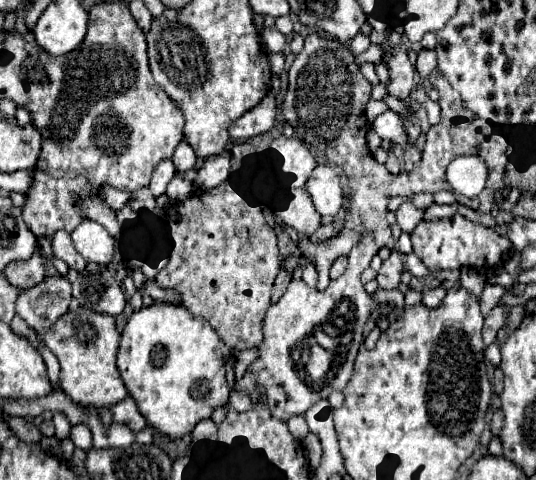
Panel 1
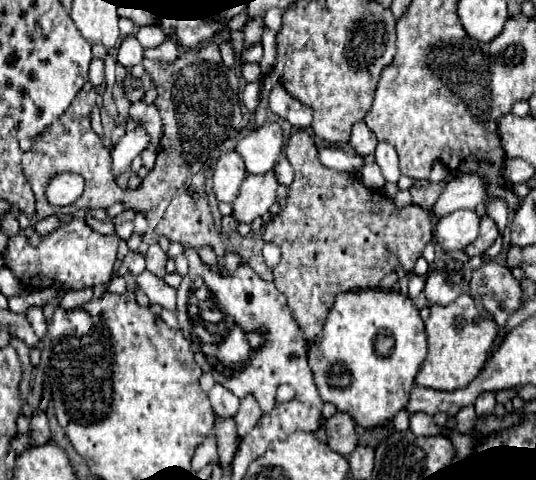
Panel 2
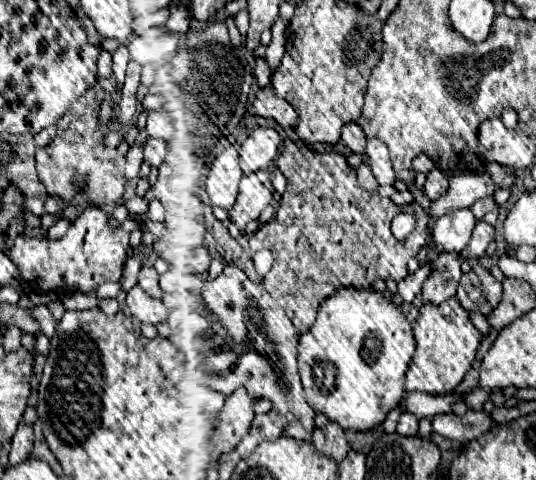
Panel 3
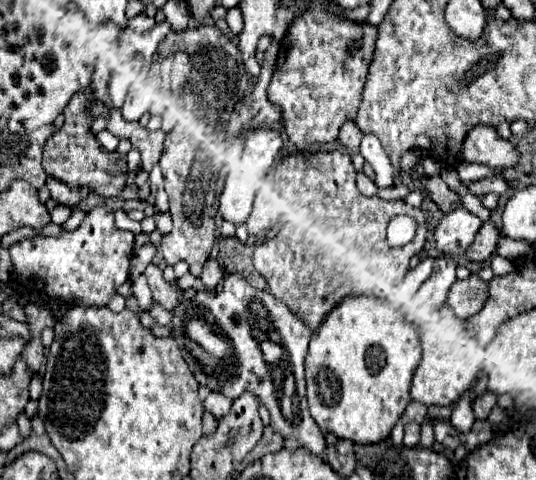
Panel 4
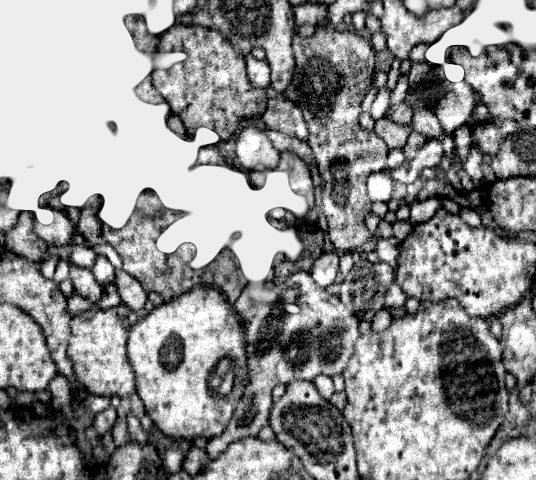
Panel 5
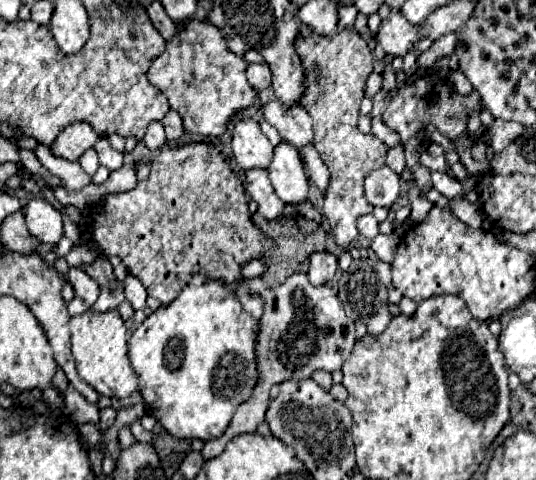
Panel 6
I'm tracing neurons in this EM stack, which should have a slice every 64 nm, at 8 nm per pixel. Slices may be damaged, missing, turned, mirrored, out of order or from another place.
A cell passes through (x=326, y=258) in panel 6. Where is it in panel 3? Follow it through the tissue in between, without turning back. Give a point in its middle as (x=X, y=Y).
(x=200, y=260)

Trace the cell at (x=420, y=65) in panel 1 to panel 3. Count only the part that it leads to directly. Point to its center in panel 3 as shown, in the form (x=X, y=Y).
(x=105, y=63)

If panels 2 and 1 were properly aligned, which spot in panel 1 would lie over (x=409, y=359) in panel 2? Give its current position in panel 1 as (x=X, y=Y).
(x=136, y=371)

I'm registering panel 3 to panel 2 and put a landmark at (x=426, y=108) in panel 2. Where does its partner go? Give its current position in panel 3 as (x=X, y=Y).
(x=415, y=112)

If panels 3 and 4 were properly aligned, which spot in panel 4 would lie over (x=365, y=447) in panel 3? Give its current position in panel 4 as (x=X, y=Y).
(x=372, y=459)

